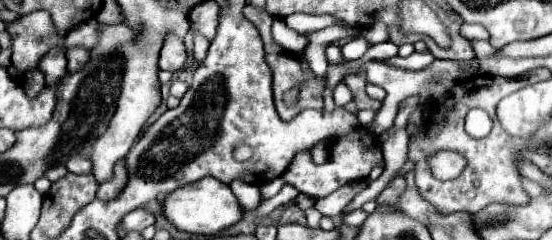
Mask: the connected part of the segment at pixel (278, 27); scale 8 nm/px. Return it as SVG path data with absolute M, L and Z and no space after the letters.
M274 18L274 24L272 24L272 36L274 40L288 52L294 52L294 54L300 54L306 44L308 44L308 38L290 30L282 18Z

